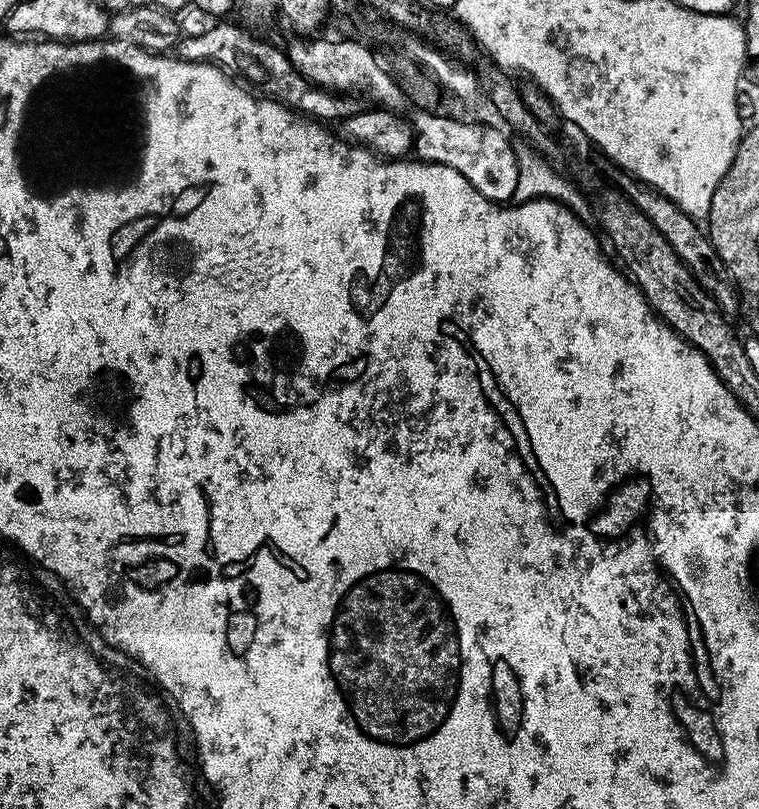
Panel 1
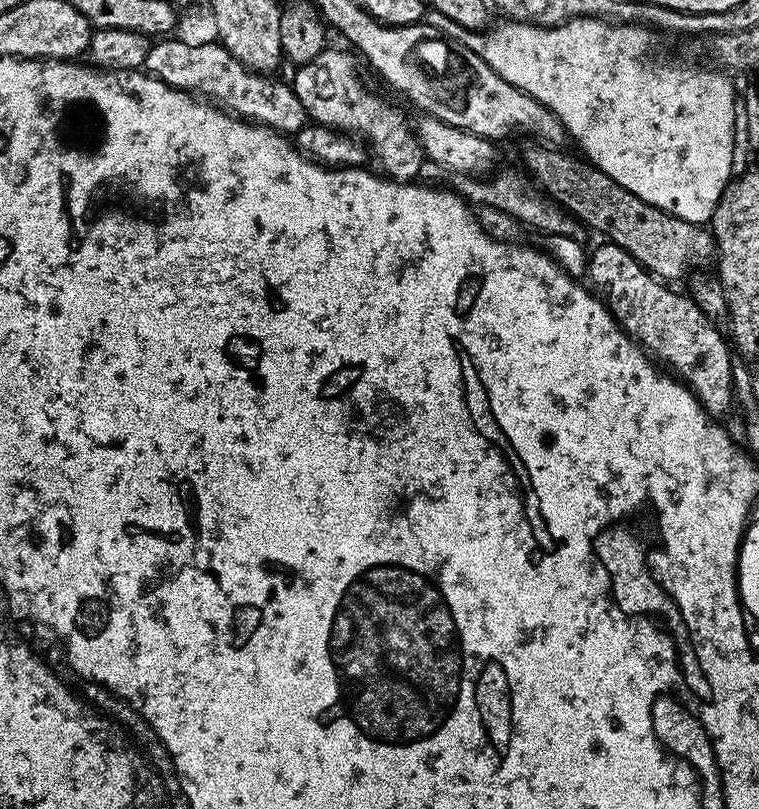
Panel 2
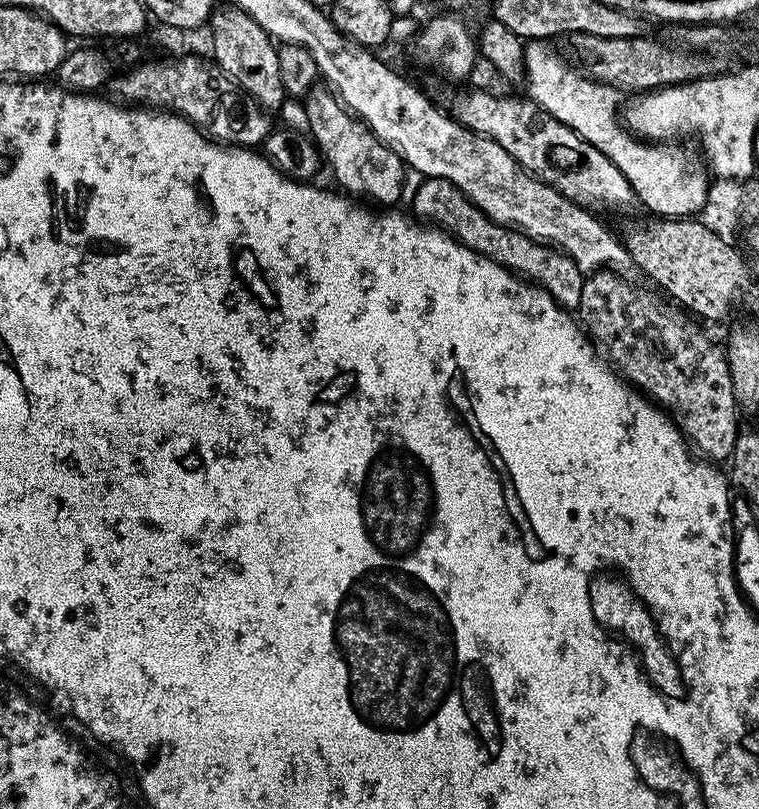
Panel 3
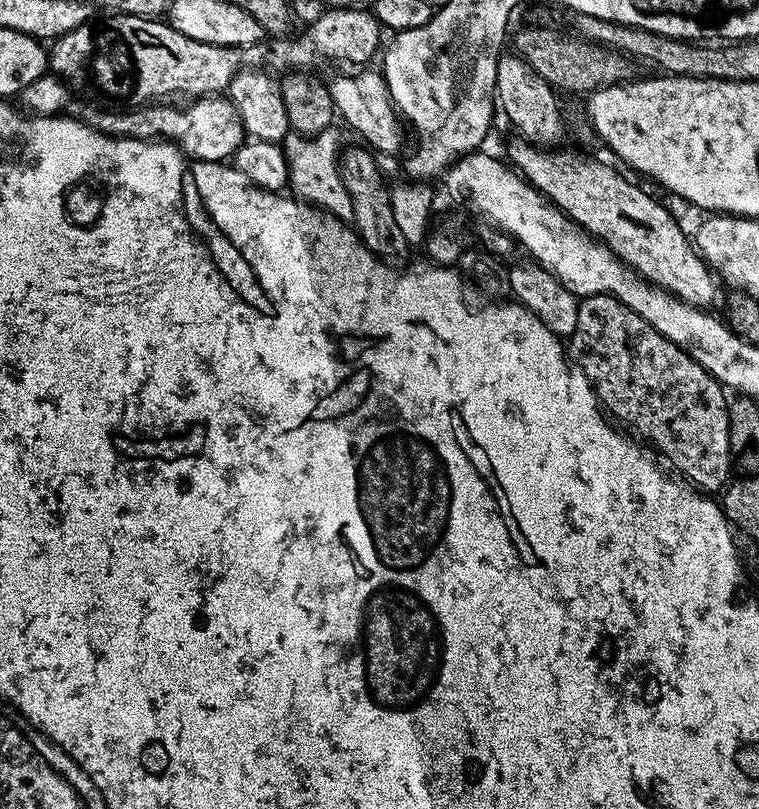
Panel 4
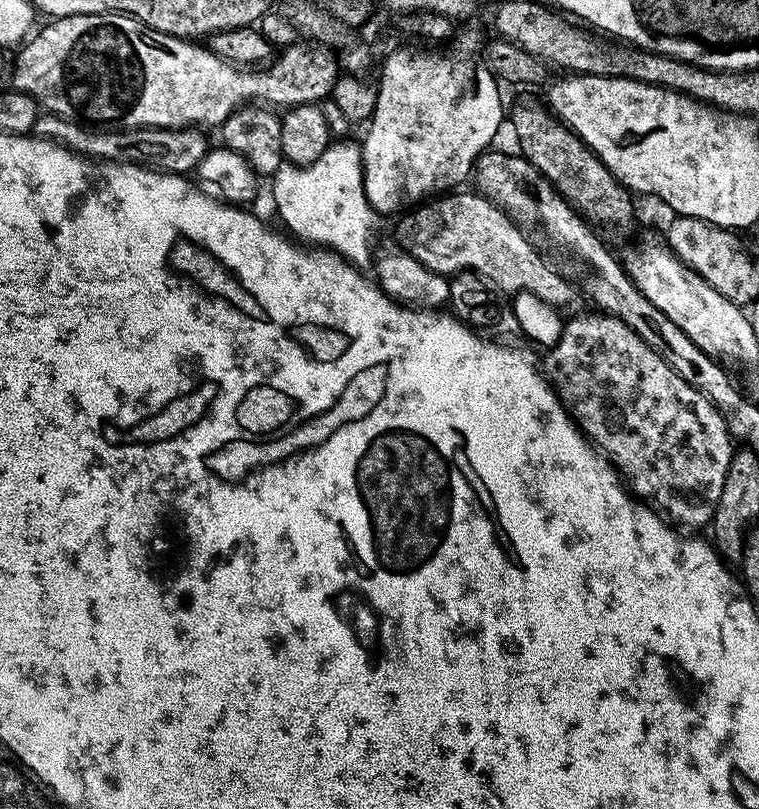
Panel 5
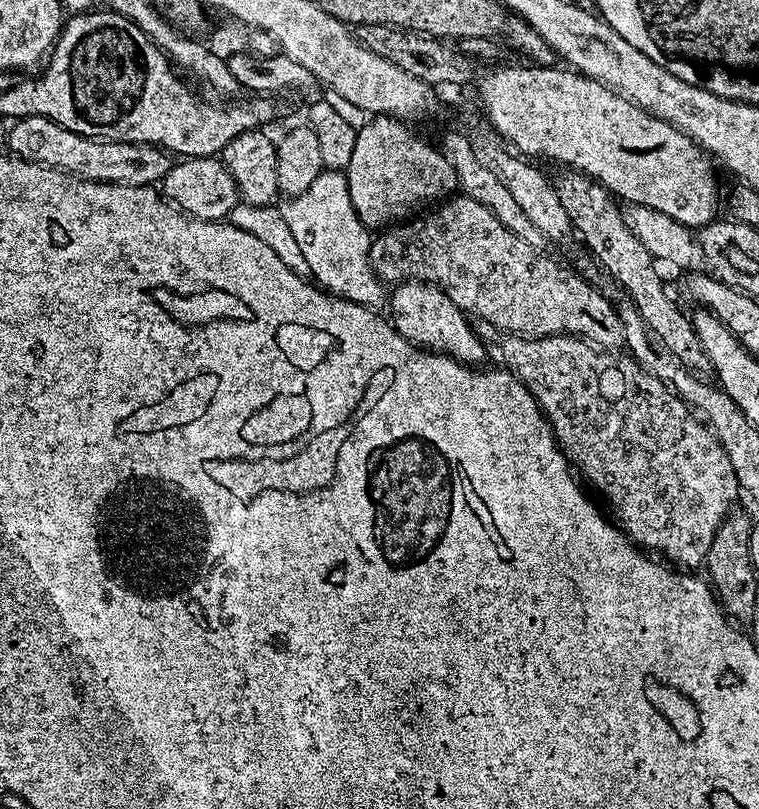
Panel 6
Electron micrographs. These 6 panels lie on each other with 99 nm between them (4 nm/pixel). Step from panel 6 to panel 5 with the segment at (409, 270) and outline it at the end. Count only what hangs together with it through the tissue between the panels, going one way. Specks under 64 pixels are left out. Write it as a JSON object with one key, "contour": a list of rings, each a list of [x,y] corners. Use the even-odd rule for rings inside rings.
{"contour":[[[464,190],[429,199],[405,211],[397,219],[401,220],[396,224],[395,243],[441,276],[451,278],[457,272],[477,272],[501,293],[529,291],[559,310],[570,307],[578,297],[577,285],[559,276],[536,253],[535,246],[519,232],[517,221],[487,195],[460,191]]]}

